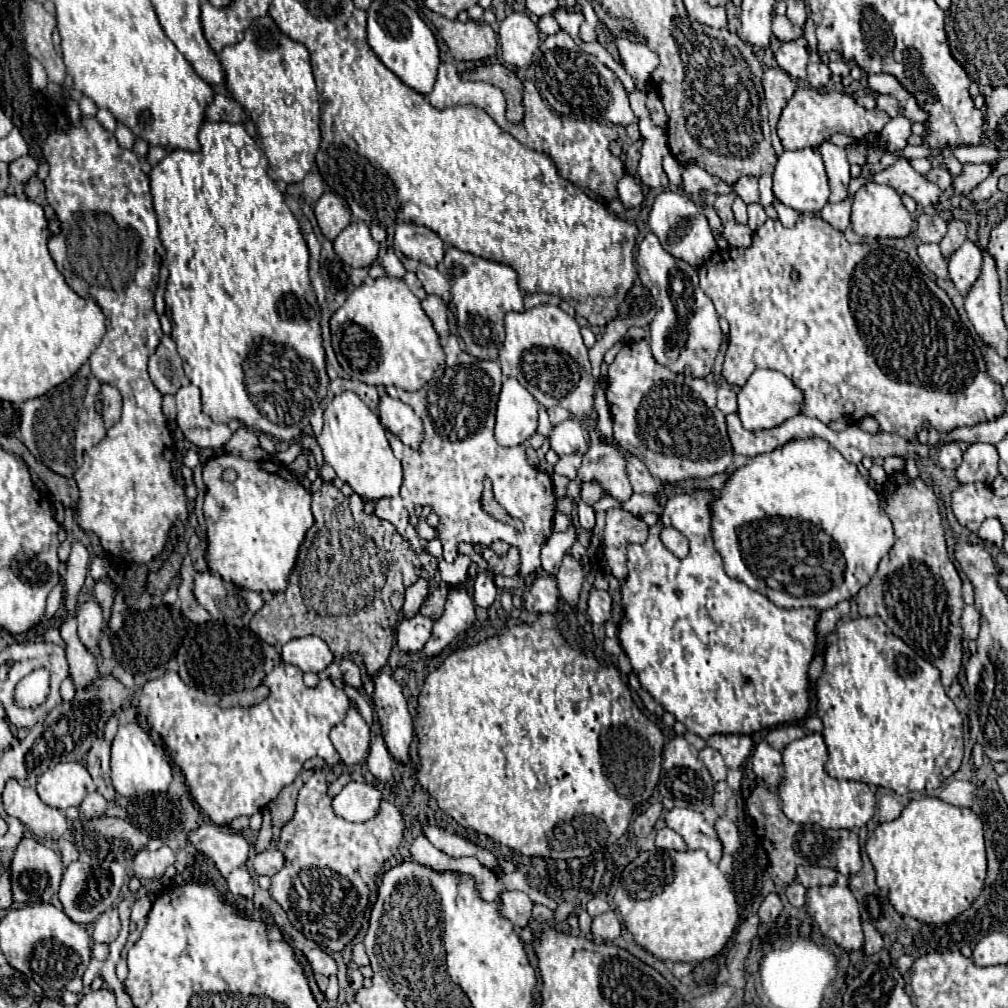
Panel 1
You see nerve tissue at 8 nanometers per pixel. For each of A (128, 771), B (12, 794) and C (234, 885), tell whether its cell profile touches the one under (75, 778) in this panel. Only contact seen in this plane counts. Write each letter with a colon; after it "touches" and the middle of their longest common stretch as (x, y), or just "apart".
A: apart
B: touches (45, 802)
C: apart

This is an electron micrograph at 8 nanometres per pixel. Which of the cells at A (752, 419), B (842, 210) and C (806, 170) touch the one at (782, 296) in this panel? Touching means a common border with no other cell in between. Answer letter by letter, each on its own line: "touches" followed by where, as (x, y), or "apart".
A: touches (785, 376)
B: touches (829, 223)
C: touches (809, 212)

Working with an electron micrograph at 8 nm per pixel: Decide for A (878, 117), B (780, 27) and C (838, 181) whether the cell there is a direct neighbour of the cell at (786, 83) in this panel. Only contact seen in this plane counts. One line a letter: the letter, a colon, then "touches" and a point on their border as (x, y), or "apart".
A: touches (779, 118)
B: apart
C: apart

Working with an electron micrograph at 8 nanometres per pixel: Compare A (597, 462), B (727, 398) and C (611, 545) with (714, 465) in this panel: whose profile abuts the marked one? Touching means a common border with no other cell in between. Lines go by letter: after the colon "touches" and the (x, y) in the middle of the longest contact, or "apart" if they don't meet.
A: touches (619, 445)
B: touches (716, 401)
C: apart

